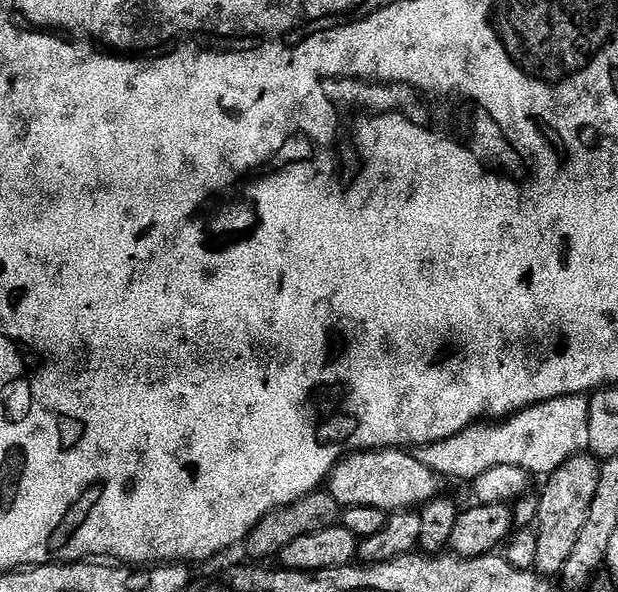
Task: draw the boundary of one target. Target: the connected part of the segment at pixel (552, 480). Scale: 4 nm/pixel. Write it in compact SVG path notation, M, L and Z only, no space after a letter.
M582 451L576 453L554 473L548 474L544 478L545 486L541 489L541 498L537 501L537 546L535 547L535 569L542 575L560 574L565 568L565 563L571 555L571 547L575 547L575 539L579 537L579 530L583 527L583 522L587 517L587 511L591 507L591 499L595 497L595 487L599 485L599 471L601 466L598 458Z

